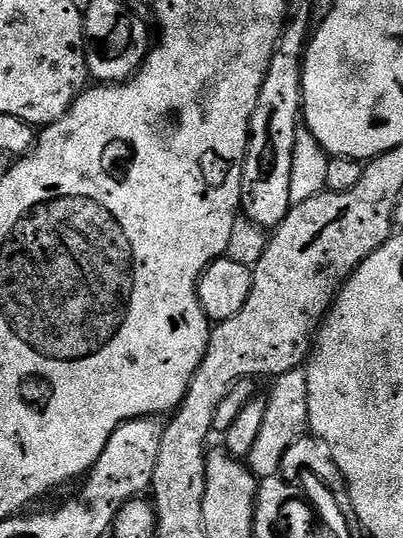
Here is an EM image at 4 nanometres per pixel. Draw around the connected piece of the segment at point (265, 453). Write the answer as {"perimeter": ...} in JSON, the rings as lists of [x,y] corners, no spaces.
{"perimeter":[[[305,368],[290,370],[288,373],[277,376],[271,383],[273,385],[270,395],[267,394],[266,397],[264,422],[260,427],[260,434],[246,456],[250,471],[261,480],[280,473],[284,453],[305,434],[309,426],[308,383]]]}

